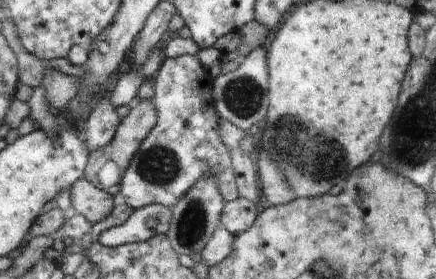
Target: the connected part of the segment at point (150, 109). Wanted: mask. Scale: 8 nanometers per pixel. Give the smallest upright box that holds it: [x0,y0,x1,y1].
[83,100,158,195]

